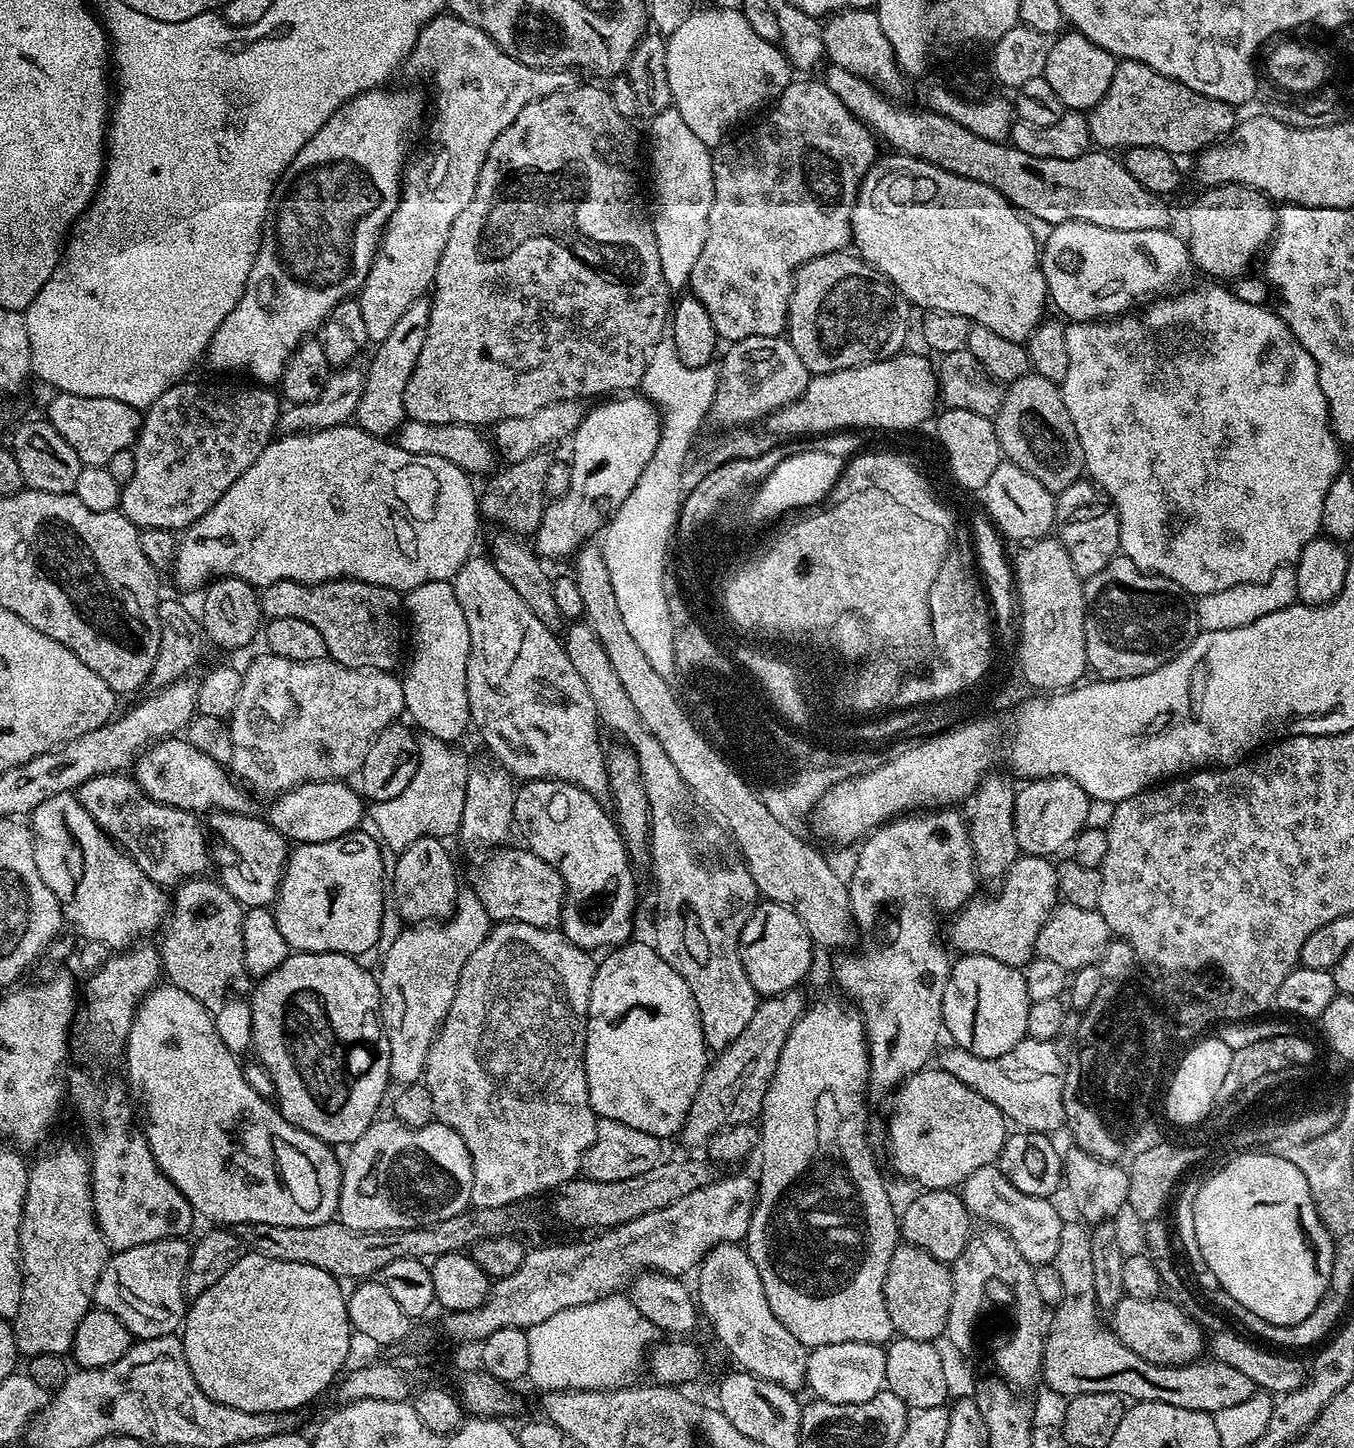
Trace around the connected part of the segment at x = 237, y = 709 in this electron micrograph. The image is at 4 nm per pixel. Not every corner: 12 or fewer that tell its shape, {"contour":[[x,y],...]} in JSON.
{"contour":[[263,655],[230,768],[279,794],[355,777],[405,715],[392,672]]}

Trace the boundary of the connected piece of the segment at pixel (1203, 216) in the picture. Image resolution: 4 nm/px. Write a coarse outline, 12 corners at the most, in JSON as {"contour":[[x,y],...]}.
{"contour":[[1246,184],[1188,208],[1193,265],[1242,275],[1276,231],[1277,209]]}

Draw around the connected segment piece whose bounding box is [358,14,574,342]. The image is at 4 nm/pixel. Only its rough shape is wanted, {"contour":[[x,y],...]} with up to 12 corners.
{"contour":[[451,14],[406,64],[436,121],[358,293],[384,340],[431,289],[498,134],[574,84]]}

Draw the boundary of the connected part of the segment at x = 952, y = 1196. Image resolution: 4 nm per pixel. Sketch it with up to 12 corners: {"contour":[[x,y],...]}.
{"contour":[[917,1193],[898,1216],[903,1243],[955,1262],[974,1231],[963,1195]]}

